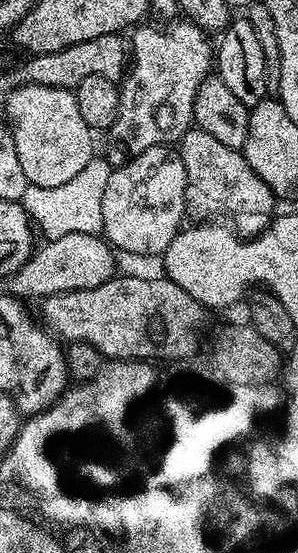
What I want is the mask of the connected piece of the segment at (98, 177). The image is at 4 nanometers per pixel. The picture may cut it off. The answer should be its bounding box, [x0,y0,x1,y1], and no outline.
[22,157,114,239]

